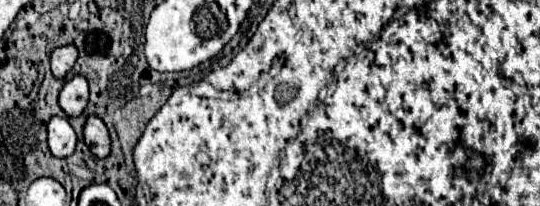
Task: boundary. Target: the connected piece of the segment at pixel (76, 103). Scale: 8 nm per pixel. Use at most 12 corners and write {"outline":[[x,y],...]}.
{"outline":[[74,76],[60,92],[66,116],[80,116],[88,104],[88,82]]}

